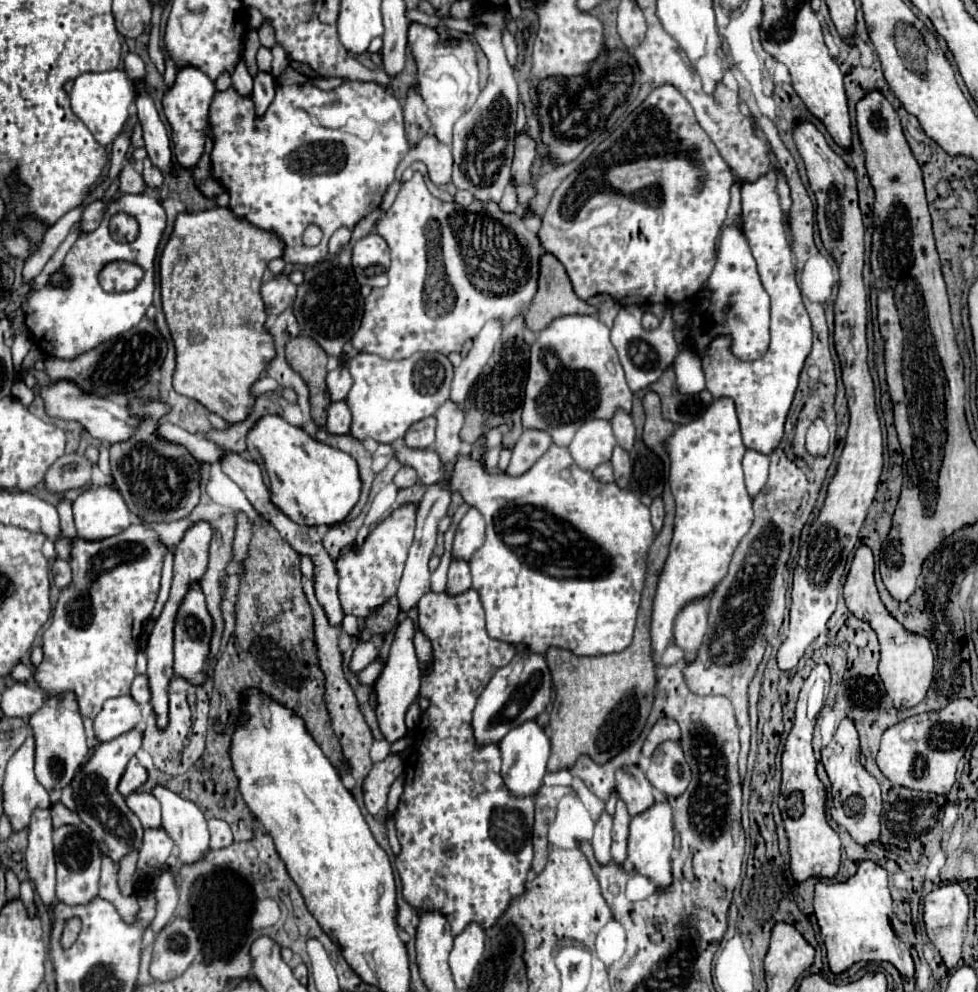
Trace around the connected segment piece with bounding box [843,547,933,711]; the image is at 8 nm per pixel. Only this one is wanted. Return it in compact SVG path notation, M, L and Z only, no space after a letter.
M859 547L855 559L851 563L845 587L843 587L847 609L861 621L867 621L879 637L881 645L881 661L879 661L879 675L885 683L887 695L893 699L895 709L911 709L921 703L927 695L927 689L933 681L933 653L929 641L923 635L907 631L901 623L897 623L885 605L879 599L875 581L873 581L873 555L869 547Z

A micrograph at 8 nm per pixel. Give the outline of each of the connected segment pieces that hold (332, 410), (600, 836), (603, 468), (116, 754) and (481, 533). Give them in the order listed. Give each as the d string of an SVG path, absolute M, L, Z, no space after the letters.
M335 401L331 403L327 411L327 431L335 435L345 435L349 433L349 423L351 423L351 411L345 401Z
M603 811L601 817L597 819L595 823L595 833L593 833L593 851L595 851L595 857L599 863L607 863L611 861L611 853L609 853L609 847L612 844L612 817Z
M607 461L607 463L601 463L601 465L593 471L593 475L595 475L599 481L603 481L603 483L613 481L613 467L611 467L611 463L609 463L609 461Z
M131 729L115 737L113 741L101 743L95 755L89 759L89 763L81 771L77 771L75 779L71 781L75 787L73 797L81 819L91 827L93 837L99 843L101 851L109 855L113 861L119 861L131 849L139 847L143 839L143 827L139 819L133 815L133 811L129 811L123 795L117 791L117 783L125 771L125 765L137 753L137 749L141 747L141 741L143 741L143 733L137 729Z
M469 507L465 517L461 519L455 541L453 541L453 557L457 559L471 559L471 555L481 547L485 539L485 521L475 507Z

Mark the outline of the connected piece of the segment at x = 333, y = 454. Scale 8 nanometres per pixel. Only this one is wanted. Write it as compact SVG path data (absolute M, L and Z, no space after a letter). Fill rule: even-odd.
M265 415L247 435L247 445L257 449L271 479L273 503L291 521L305 527L333 527L345 521L361 495L357 461L325 443L311 439L303 429L289 425L279 415Z

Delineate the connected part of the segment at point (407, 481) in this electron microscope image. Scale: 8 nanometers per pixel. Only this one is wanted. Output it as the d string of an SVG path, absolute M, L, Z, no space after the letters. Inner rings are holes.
M403 465L403 467L397 471L395 479L393 479L393 483L395 483L399 489L401 489L401 487L413 487L415 481L417 481L417 473L415 473L415 469L409 467L409 465Z

